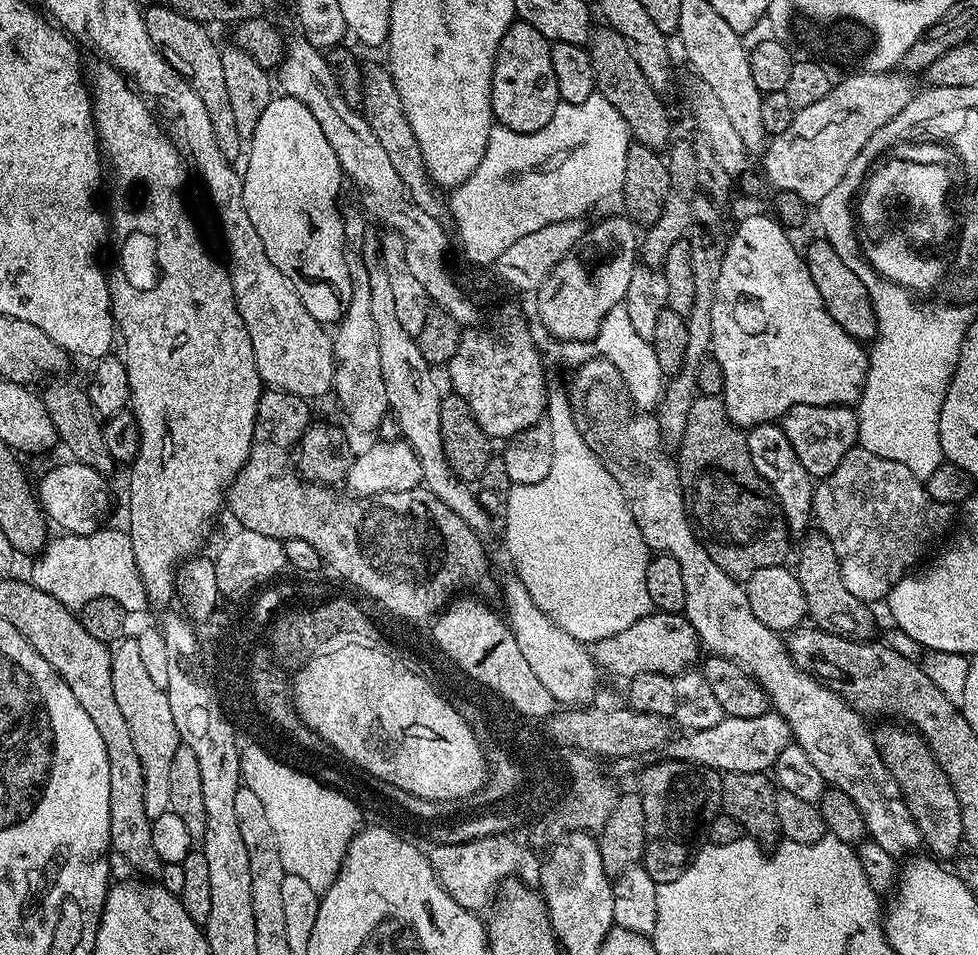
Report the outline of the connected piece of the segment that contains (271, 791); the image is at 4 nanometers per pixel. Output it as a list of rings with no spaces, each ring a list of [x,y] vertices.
[[[256,744],[243,749],[240,775],[243,787],[258,794],[270,817],[270,827],[278,838],[278,854],[282,854],[285,873],[302,878],[315,892],[327,892],[336,881],[344,864],[344,855],[356,836],[357,816],[351,804],[317,787],[311,780],[289,772],[280,760],[272,757],[267,747],[259,748]]]

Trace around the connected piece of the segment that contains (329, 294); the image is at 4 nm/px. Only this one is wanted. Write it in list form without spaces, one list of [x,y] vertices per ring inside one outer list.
[[[280,94],[272,99],[270,106],[266,106],[262,113],[258,130],[254,130],[247,145],[246,156],[247,152],[248,165],[242,168],[244,209],[258,238],[262,238],[262,246],[270,262],[274,262],[274,266],[286,274],[298,298],[302,298],[302,306],[306,306],[316,321],[325,326],[335,325],[343,318],[350,302],[351,280],[343,254],[345,217],[342,208],[336,205],[342,173],[334,149],[330,142],[326,142],[326,134],[322,134],[322,126],[318,126],[314,114],[310,114],[302,102]]]

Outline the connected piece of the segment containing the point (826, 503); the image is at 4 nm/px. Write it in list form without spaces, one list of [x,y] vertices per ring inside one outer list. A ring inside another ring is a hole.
[[[859,446],[850,449],[839,466],[815,485],[812,508],[819,531],[826,534],[838,555],[843,582],[850,594],[867,604],[883,601],[901,577],[907,575],[943,536],[948,526],[951,527],[954,518],[953,509],[949,505],[934,502],[928,496],[923,481],[905,465],[880,458]]]

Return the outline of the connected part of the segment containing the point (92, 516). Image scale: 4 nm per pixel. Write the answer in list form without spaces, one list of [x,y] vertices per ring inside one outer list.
[[[72,460],[68,466],[56,466],[46,473],[39,488],[38,499],[47,519],[58,524],[69,535],[88,536],[101,525],[102,516],[110,504],[110,492],[103,473]]]

